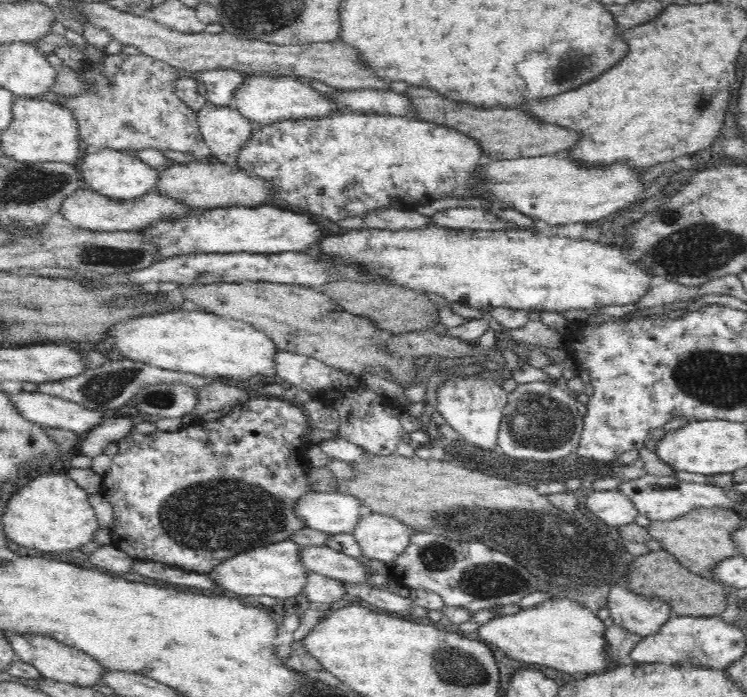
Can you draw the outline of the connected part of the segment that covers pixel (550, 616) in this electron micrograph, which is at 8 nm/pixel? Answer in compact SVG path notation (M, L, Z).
M565 597L552 598L516 614L496 617L482 625L478 633L482 642L490 642L498 648L499 654L506 654L514 660L544 664L568 674L598 675L629 662L614 657L609 650L607 630L606 624L585 603Z

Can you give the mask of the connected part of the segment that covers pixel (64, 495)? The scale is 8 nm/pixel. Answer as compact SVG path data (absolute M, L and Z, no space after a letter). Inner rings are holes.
M59 473L38 475L28 480L26 485L6 502L2 516L4 534L8 540L12 540L20 546L26 546L28 550L30 548L32 550L48 550L48 552L58 552L58 554L82 550L82 546L94 542L96 534L102 530L100 520L96 518L96 510L90 504L90 495L89 491L78 486L67 475Z

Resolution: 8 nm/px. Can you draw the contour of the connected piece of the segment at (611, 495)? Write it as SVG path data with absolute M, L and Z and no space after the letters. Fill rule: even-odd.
M592 490L586 507L609 526L632 524L640 514L632 498L617 490Z

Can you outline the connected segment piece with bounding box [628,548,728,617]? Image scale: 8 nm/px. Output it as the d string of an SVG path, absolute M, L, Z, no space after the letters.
M660 549L645 555L640 555L633 564L629 576L629 586L632 591L646 597L657 597L672 604L677 615L690 617L720 616L728 608L727 592L716 581L694 574L686 568L669 550Z

